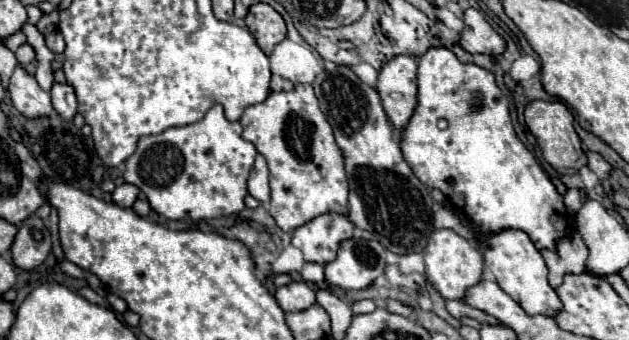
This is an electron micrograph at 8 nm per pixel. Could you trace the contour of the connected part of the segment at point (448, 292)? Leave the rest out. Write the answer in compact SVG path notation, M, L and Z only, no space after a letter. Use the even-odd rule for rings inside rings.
M435 230L423 250L427 280L437 288L443 298L459 300L465 290L475 286L483 276L483 256L477 248L473 248L463 236L453 230Z

